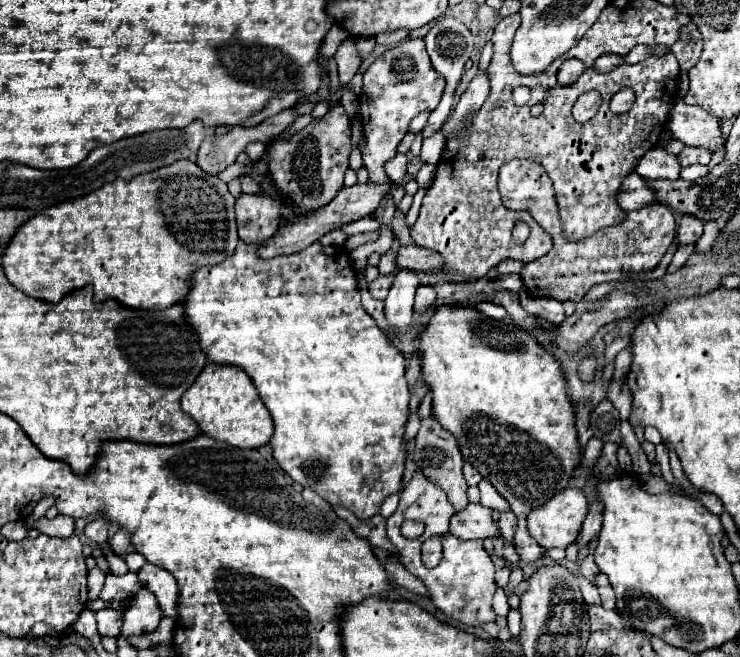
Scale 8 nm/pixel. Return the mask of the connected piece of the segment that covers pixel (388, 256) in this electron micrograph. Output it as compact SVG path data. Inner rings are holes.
M392 247L392 249L388 249L384 255L382 255L382 259L380 259L380 263L378 263L378 271L380 275L398 275L400 273L400 267L396 265L396 247Z

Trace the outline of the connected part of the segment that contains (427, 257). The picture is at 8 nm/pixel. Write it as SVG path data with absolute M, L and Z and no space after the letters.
M408 245L398 249L398 265L412 271L434 274L443 266L443 259L435 251L418 245Z

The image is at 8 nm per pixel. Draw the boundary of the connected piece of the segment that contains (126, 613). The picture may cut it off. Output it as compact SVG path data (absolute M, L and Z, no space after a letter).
M142 587L136 595L132 595L126 603L126 609L122 611L122 629L120 637L132 637L132 635L142 635L150 633L158 627L162 619L162 611L158 605L158 599L152 591Z

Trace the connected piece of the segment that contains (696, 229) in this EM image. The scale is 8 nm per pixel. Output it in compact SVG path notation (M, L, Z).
M684 215L680 225L678 225L678 241L680 245L686 245L686 243L696 243L702 235L702 219L694 217L694 215Z

